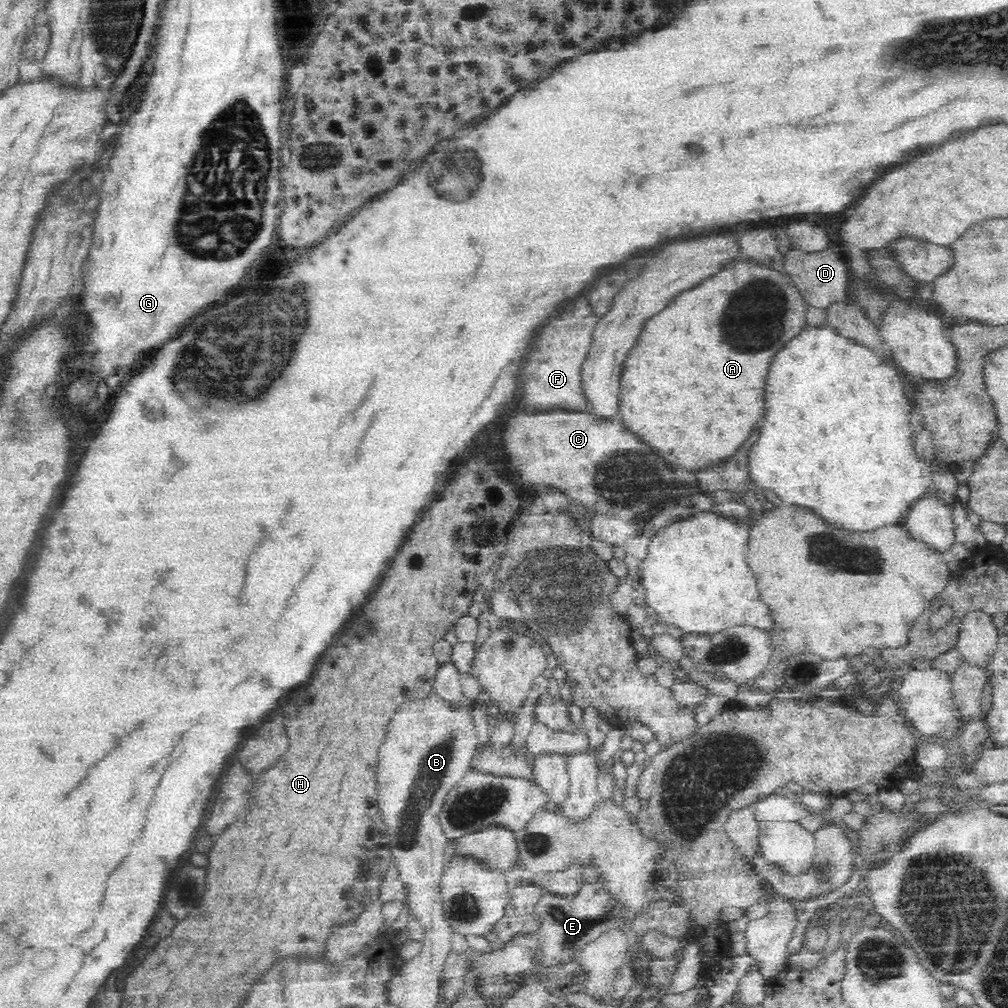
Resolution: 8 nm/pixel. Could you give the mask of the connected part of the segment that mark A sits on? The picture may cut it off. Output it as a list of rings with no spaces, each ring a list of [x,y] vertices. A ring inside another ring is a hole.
[[[741,256],[740,258],[734,258],[732,262],[728,262],[724,270],[720,270],[718,274],[710,275],[710,278],[706,278],[698,286],[694,286],[690,290],[684,290],[678,296],[674,296],[670,300],[670,304],[662,312],[654,314],[644,324],[644,330],[640,332],[638,344],[634,346],[634,350],[628,354],[628,358],[624,362],[622,386],[620,386],[620,396],[618,396],[618,414],[622,416],[624,428],[628,432],[632,432],[634,436],[638,436],[640,442],[648,444],[654,450],[656,456],[664,458],[672,470],[690,470],[690,472],[698,473],[699,475],[707,473],[708,470],[706,468],[711,468],[713,464],[722,460],[722,458],[732,456],[748,440],[748,436],[752,432],[752,426],[760,420],[760,416],[762,416],[762,386],[766,382],[766,368],[770,364],[770,358],[773,359],[776,356],[776,352],[784,344],[790,342],[792,338],[796,338],[798,331],[802,330],[802,327],[807,324],[805,318],[807,313],[806,306],[807,302],[788,274],[760,266],[753,260],[744,259]]]

